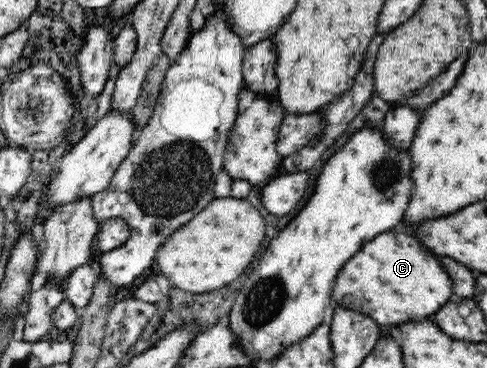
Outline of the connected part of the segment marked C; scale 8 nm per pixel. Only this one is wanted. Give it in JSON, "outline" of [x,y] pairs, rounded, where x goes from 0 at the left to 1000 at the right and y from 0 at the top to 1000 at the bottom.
{"outline":[[[815,622],[772,639],[764,655],[749,660],[741,679],[725,693],[704,726],[680,796],[680,829],[725,837],[747,856],[758,856],[780,886],[801,886],[844,875],[846,870],[877,867],[897,851],[926,815],[930,774],[906,715],[873,677],[848,639],[840,644],[830,625]]]}

